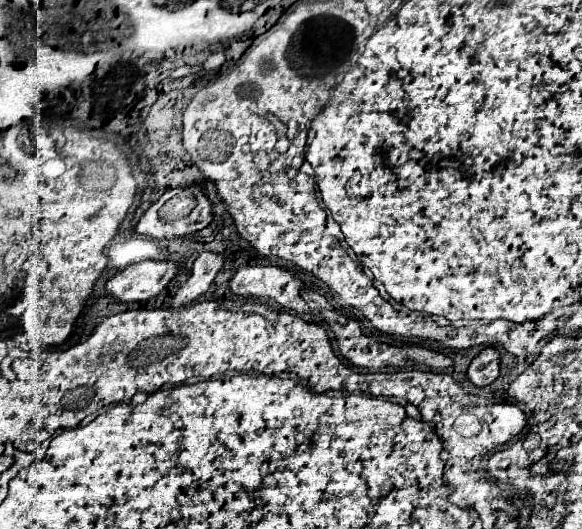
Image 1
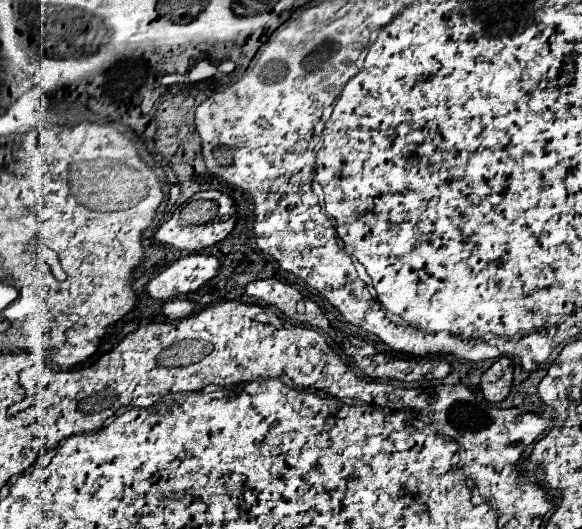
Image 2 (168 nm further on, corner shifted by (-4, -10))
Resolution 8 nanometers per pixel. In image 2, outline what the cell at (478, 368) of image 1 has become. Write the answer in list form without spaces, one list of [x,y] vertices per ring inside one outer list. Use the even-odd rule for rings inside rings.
[[[499,358],[481,378],[481,392],[489,402],[501,402],[513,384],[513,362],[509,358]]]

